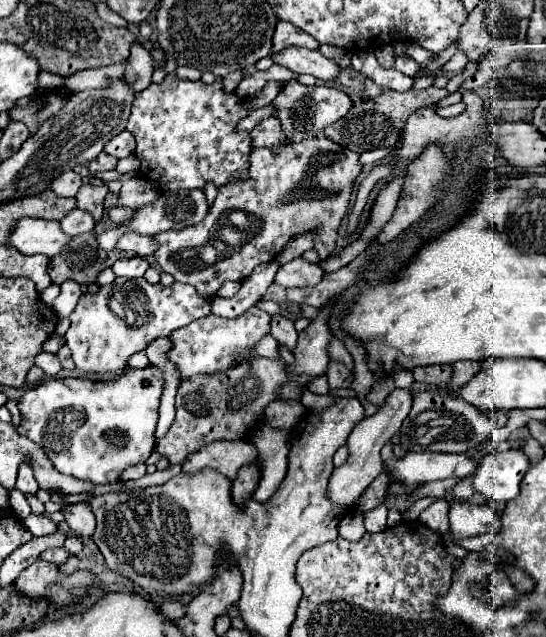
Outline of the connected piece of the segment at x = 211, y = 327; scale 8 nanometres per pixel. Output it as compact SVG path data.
M253 307L235 319L221 319L217 315L207 315L203 319L189 323L187 327L177 329L171 335L173 349L169 351L169 359L179 365L181 377L225 371L233 367L237 361L249 357L247 349L253 347L267 333L269 333L269 313L261 311L259 307Z

